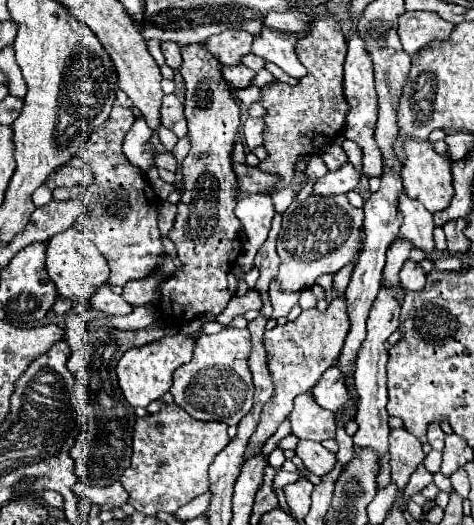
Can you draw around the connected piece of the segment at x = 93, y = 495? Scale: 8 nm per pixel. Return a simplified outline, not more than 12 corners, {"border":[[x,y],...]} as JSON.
{"border":[[120,482],[104,488],[74,486],[74,494],[92,504],[120,508],[128,494]]}

